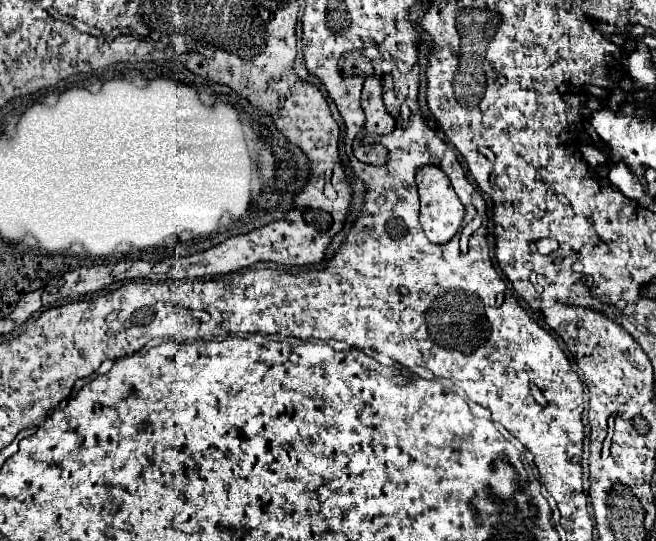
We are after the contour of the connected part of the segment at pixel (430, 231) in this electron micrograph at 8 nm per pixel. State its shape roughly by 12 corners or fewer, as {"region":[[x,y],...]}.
{"region":[[419,168],[419,220],[435,244],[449,242],[463,220],[443,170]]}

